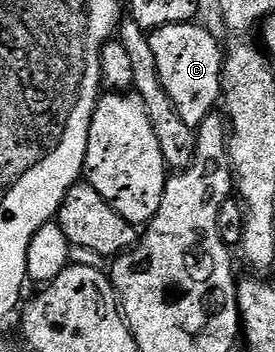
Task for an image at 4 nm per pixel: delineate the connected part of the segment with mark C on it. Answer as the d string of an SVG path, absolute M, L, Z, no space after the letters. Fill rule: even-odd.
M198 23L188 25L173 25L157 29L149 34L152 55L156 55L156 67L160 71L160 79L176 107L180 111L180 119L191 127L197 127L204 123L204 119L215 112L214 104L219 104L222 92L222 62L224 60L223 46L218 46L218 41L206 29L201 29Z

